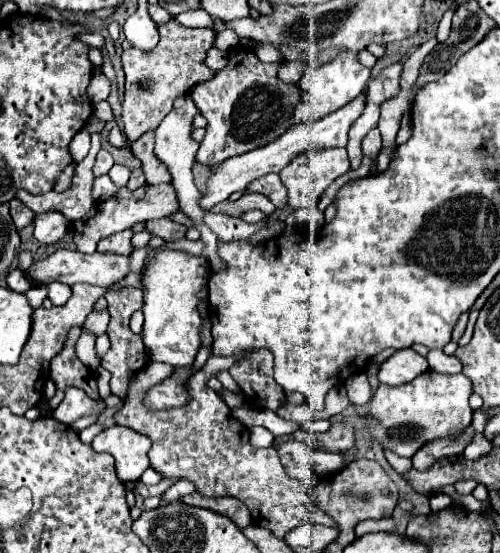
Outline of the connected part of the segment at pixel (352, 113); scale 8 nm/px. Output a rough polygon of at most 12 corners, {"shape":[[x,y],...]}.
{"shape":[[366,93],[212,169],[200,207],[278,173],[308,147],[346,147]]}

